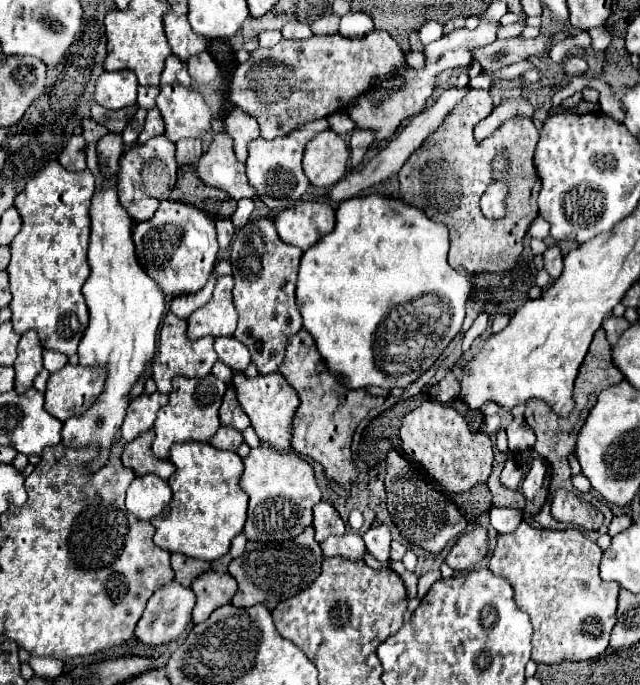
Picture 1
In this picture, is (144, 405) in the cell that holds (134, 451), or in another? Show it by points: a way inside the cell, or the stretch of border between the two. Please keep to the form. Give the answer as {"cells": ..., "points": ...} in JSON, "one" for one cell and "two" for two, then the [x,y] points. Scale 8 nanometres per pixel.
{"cells":"two","points":[[126,443],[136,440],[141,434],[144,434],[145,432],[148,432],[150,429],[152,429]]}

